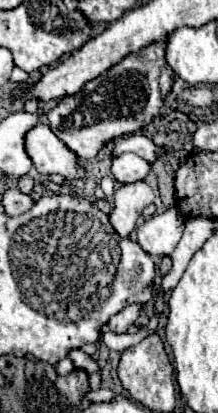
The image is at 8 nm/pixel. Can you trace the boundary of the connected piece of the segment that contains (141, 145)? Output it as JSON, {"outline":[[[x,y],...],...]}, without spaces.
{"outline":[[[131,134],[131,136],[123,136],[123,138],[117,138],[113,142],[113,150],[111,150],[111,156],[121,156],[125,152],[135,152],[137,156],[145,158],[147,162],[153,162],[155,156],[161,152],[161,148],[151,140],[151,138],[145,138],[143,134]]]}

